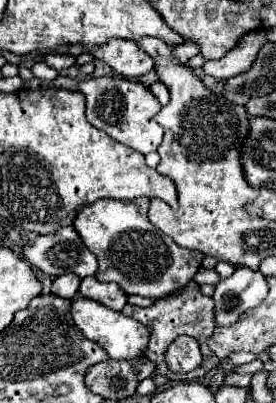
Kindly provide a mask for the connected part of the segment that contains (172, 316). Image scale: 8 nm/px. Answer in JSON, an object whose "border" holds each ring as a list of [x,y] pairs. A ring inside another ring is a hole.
{"border":[[[194,281],[188,283],[182,295],[168,297],[168,299],[160,299],[160,301],[156,301],[156,303],[154,303],[152,307],[148,307],[148,309],[134,307],[134,305],[126,305],[126,307],[122,309],[122,313],[128,315],[128,317],[132,317],[132,319],[138,319],[140,323],[144,323],[144,325],[150,329],[150,343],[148,343],[148,347],[146,347],[146,351],[144,351],[144,357],[150,359],[150,361],[154,361],[154,365],[156,365],[154,375],[166,375],[170,381],[192,381],[192,379],[198,379],[198,377],[202,377],[202,375],[214,371],[214,369],[220,365],[220,359],[218,359],[212,351],[208,351],[208,347],[206,347],[206,339],[212,335],[212,331],[214,331],[214,327],[216,327],[216,323],[214,323],[214,299],[204,297],[204,295],[200,293],[200,289],[198,289],[198,283],[194,283]],[[180,335],[190,335],[190,337],[194,337],[194,339],[200,343],[202,365],[200,365],[198,369],[190,371],[190,373],[174,375],[174,373],[168,371],[168,367],[166,367],[162,355],[164,355],[166,347],[168,347],[176,337],[180,337]]]}

